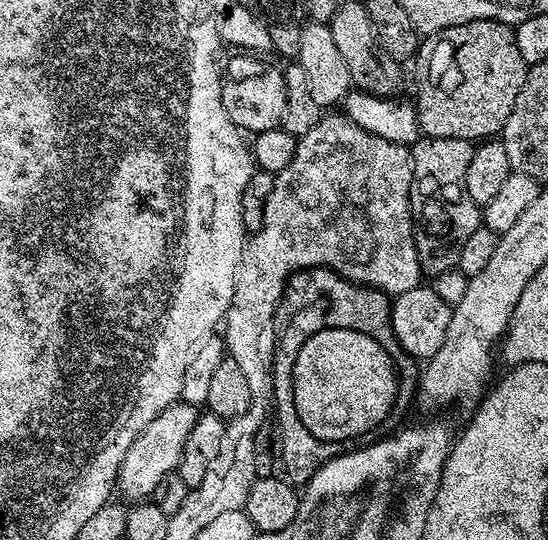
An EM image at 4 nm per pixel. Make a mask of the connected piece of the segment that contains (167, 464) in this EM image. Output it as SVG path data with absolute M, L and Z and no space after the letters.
M177 402L171 404L126 450L126 458L122 460L119 474L116 475L115 487L125 496L123 499L128 502L140 502L151 497L154 486L166 478L166 474L177 471L182 458L182 450L186 446L186 438L190 438L190 430L194 430L194 424L198 415L198 408L195 404Z

